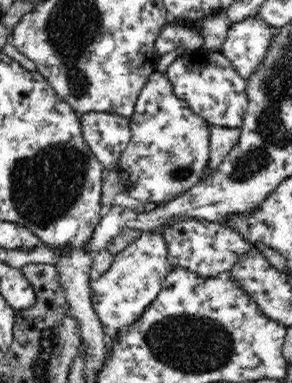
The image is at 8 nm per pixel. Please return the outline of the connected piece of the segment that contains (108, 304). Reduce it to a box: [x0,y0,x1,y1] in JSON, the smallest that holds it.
[93,231,170,338]

